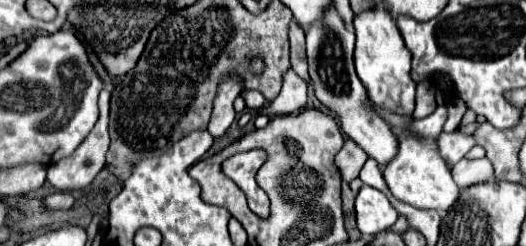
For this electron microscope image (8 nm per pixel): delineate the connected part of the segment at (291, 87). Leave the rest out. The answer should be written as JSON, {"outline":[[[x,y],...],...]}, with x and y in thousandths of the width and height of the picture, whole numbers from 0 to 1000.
{"outline":[[[549,280],[538,305],[534,378],[523,394],[523,411],[515,411],[508,443],[500,443],[500,459],[511,476],[553,467],[580,443],[580,419],[584,419],[584,337],[557,280]]]}

